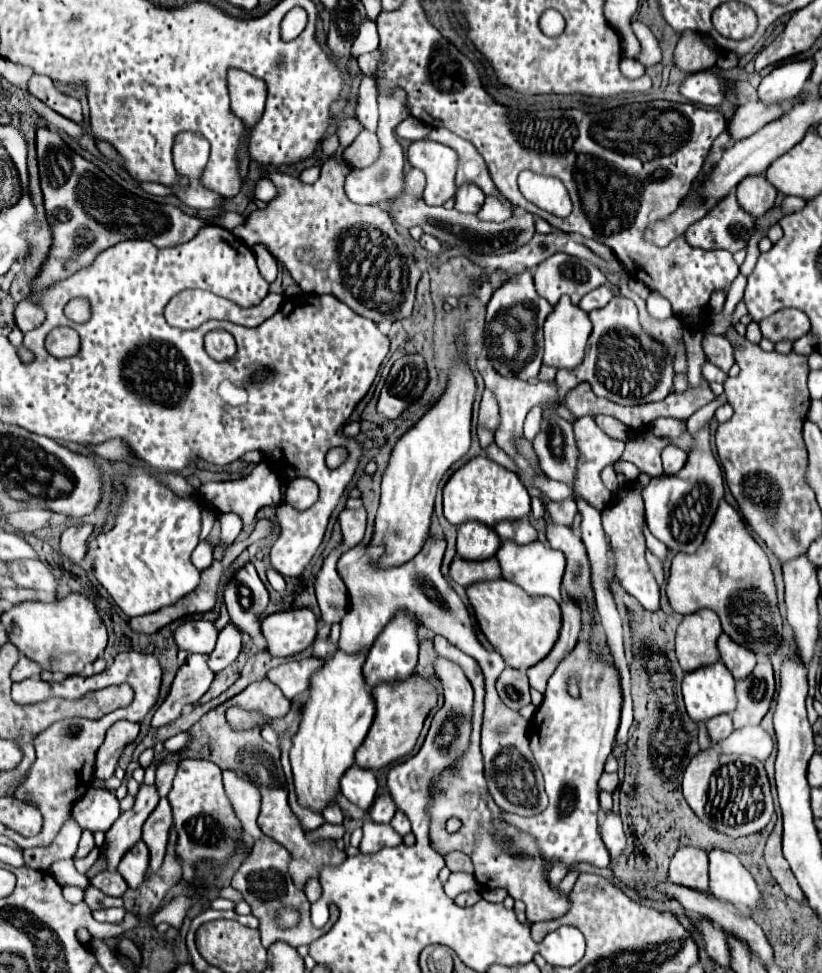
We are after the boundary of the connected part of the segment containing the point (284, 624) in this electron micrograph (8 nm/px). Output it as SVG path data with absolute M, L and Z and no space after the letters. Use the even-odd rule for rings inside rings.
M290 609L272 613L262 621L268 651L274 657L292 657L312 645L318 619L310 609Z

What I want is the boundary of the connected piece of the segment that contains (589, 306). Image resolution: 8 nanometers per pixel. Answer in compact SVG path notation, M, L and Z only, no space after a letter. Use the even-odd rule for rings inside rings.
M602 285L602 287L590 291L586 297L582 297L582 301L580 301L578 305L580 305L584 311L592 311L592 309L600 309L600 307L608 305L612 297L614 297L612 289L610 289L608 285Z

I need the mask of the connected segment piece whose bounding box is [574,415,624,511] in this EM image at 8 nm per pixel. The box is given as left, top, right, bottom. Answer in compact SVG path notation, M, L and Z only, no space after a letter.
M586 415L586 417L578 419L578 421L574 421L574 435L576 435L576 441L578 441L578 449L580 449L578 477L576 477L574 489L576 489L586 501L590 501L592 507L596 507L596 509L602 511L602 509L610 503L612 493L610 493L609 490L605 490L600 474L606 465L612 465L614 461L620 459L620 455L622 455L622 451L624 451L624 443L622 443L622 441L616 441L616 439L612 439L612 437L608 437L602 429L598 429L596 421L594 421L590 415Z

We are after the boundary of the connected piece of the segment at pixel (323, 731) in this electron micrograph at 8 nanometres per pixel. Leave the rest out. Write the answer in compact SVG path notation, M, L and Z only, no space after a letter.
M338 649L324 661L310 679L308 697L302 707L302 723L298 733L292 737L290 765L298 801L318 813L336 801L340 777L354 765L354 751L364 741L376 715L372 691L362 677L362 661L366 659L366 653L368 651L364 649L348 655Z

